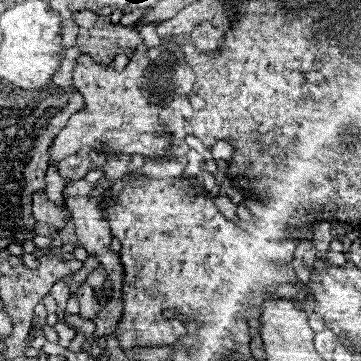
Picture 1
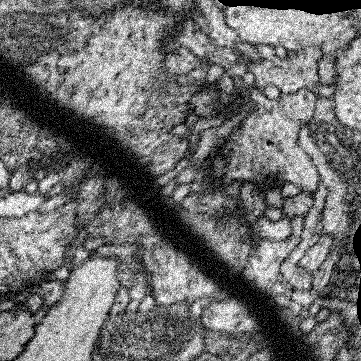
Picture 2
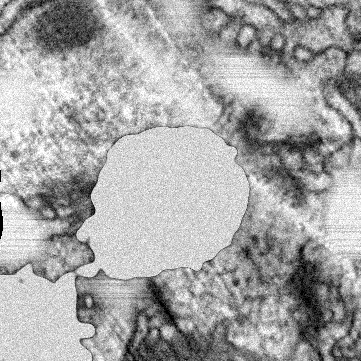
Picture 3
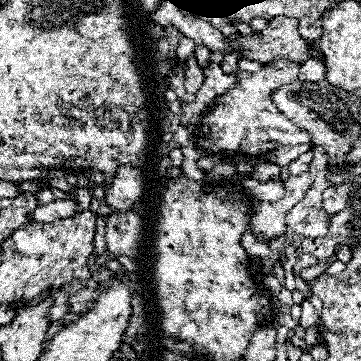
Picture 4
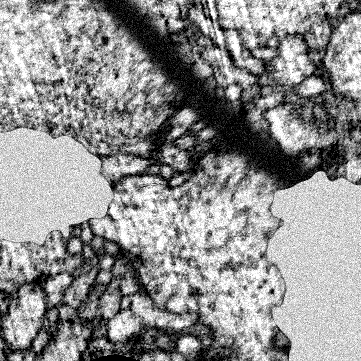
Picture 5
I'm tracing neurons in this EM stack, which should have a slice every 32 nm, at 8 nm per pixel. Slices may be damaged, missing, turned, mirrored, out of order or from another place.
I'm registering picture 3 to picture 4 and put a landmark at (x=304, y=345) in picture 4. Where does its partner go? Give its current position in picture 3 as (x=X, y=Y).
(x=354, y=355)

